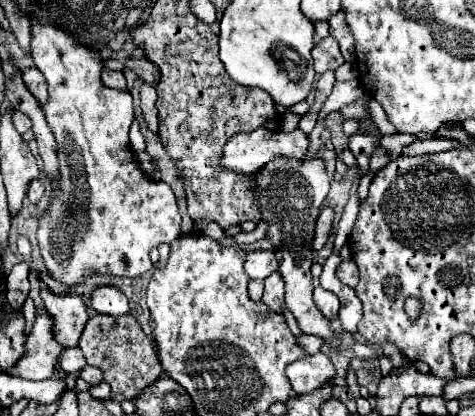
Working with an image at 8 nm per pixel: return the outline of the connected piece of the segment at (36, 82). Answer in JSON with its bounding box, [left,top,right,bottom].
[23,68,47,106]

